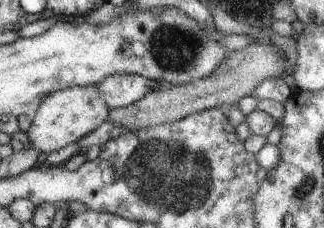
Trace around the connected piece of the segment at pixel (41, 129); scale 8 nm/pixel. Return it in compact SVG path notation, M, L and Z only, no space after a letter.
M95 85L66 87L53 92L43 100L30 117L30 126L26 132L29 146L42 154L58 150L94 131L104 122L106 114L108 114L108 106L104 104Z

